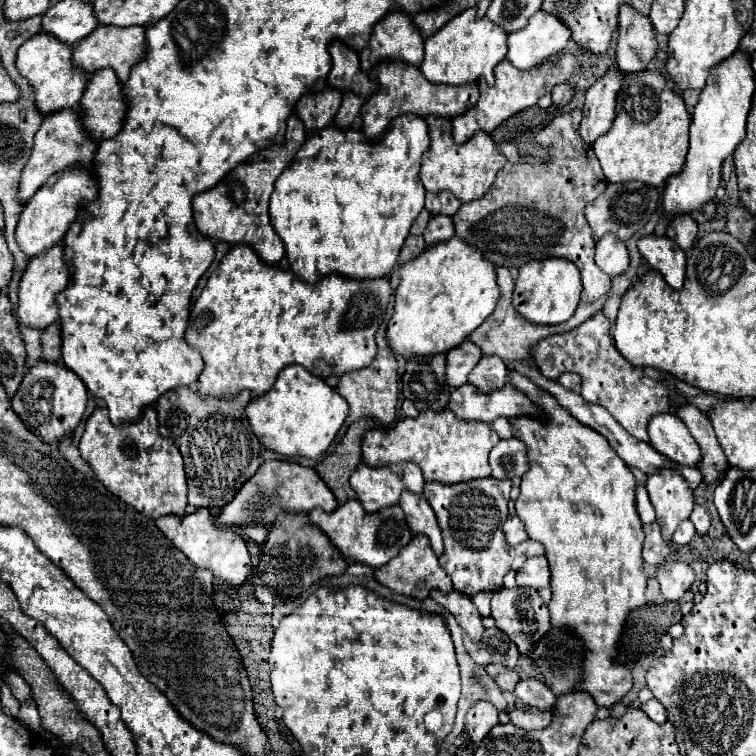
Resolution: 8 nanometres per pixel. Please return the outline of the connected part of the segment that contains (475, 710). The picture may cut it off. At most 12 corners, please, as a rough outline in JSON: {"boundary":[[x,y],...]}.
{"boundary":[[486,700],[466,714],[466,732],[476,744],[498,724],[498,710]]}

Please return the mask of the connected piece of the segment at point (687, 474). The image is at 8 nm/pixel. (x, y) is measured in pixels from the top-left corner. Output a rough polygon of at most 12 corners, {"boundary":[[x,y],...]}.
{"boundary":[[678,466],[692,490],[700,486],[702,474],[696,468]]}

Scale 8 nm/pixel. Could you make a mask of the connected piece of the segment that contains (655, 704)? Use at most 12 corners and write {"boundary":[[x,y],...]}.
{"boundary":[[656,698],[642,704],[654,722],[666,722],[666,710]]}

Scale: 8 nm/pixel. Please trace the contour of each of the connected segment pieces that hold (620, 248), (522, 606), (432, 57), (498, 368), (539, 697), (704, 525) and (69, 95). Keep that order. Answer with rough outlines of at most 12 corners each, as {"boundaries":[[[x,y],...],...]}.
{"boundaries":[[[612,234],[598,240],[594,260],[610,278],[628,270],[628,250]],[[534,588],[492,598],[496,626],[528,654],[550,628]],[[476,10],[426,38],[436,84],[494,84],[508,34]],[[482,356],[468,382],[482,392],[508,380],[498,356]],[[522,678],[514,694],[528,706],[550,710],[556,696],[538,678]],[[694,506],[690,522],[698,534],[710,528],[710,514],[704,506]],[[32,36],[16,62],[42,114],[76,108],[88,76],[72,44]]]}

